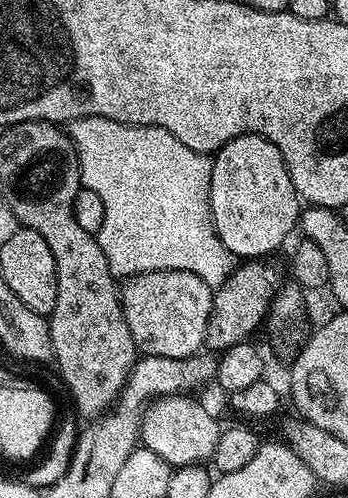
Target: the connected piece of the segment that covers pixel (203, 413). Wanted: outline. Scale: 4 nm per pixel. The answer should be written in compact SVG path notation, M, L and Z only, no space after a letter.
M186 394L165 396L156 400L145 413L140 444L141 447L152 450L152 454L160 454L160 458L164 458L164 462L175 469L186 465L201 465L215 455L220 431L218 423L219 417L208 414L201 399Z

